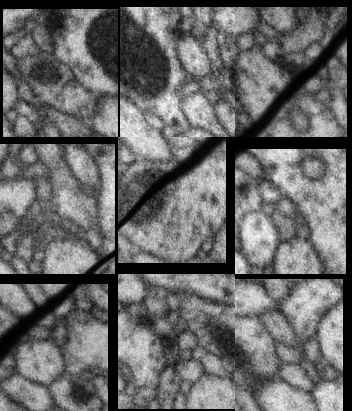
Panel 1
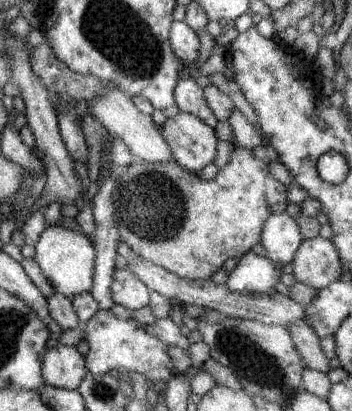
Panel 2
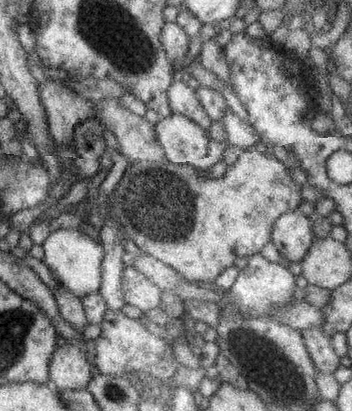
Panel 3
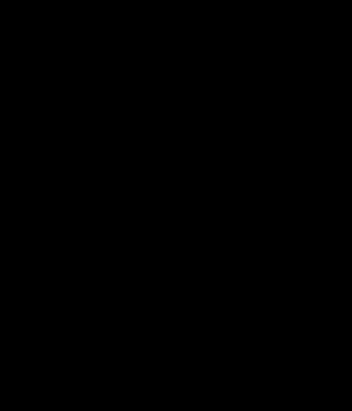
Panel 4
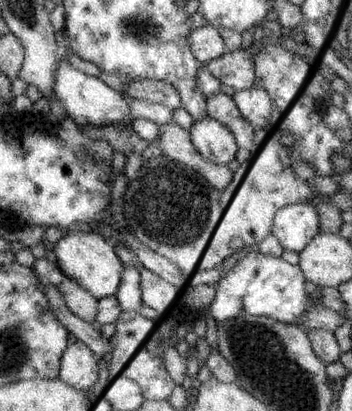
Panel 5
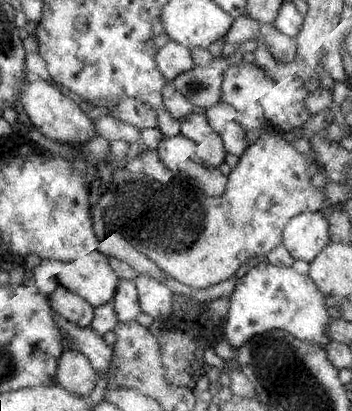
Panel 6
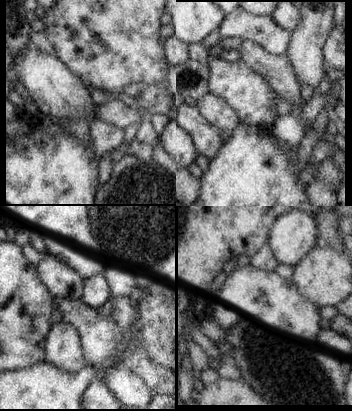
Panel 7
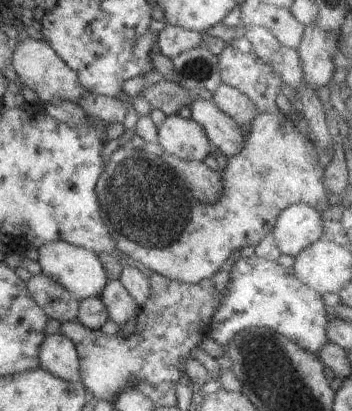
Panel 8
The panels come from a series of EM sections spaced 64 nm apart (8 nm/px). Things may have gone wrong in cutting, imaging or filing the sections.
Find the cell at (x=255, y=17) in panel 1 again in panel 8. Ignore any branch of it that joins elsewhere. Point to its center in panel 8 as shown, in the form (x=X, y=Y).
(x=193, y=1)

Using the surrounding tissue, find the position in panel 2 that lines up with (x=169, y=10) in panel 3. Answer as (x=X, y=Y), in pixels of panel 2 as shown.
(x=178, y=10)

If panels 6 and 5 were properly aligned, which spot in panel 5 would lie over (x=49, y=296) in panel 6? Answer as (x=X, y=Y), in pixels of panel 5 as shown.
(x=54, y=287)

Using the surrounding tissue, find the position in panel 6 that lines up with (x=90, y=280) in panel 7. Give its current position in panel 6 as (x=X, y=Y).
(x=101, y=310)

